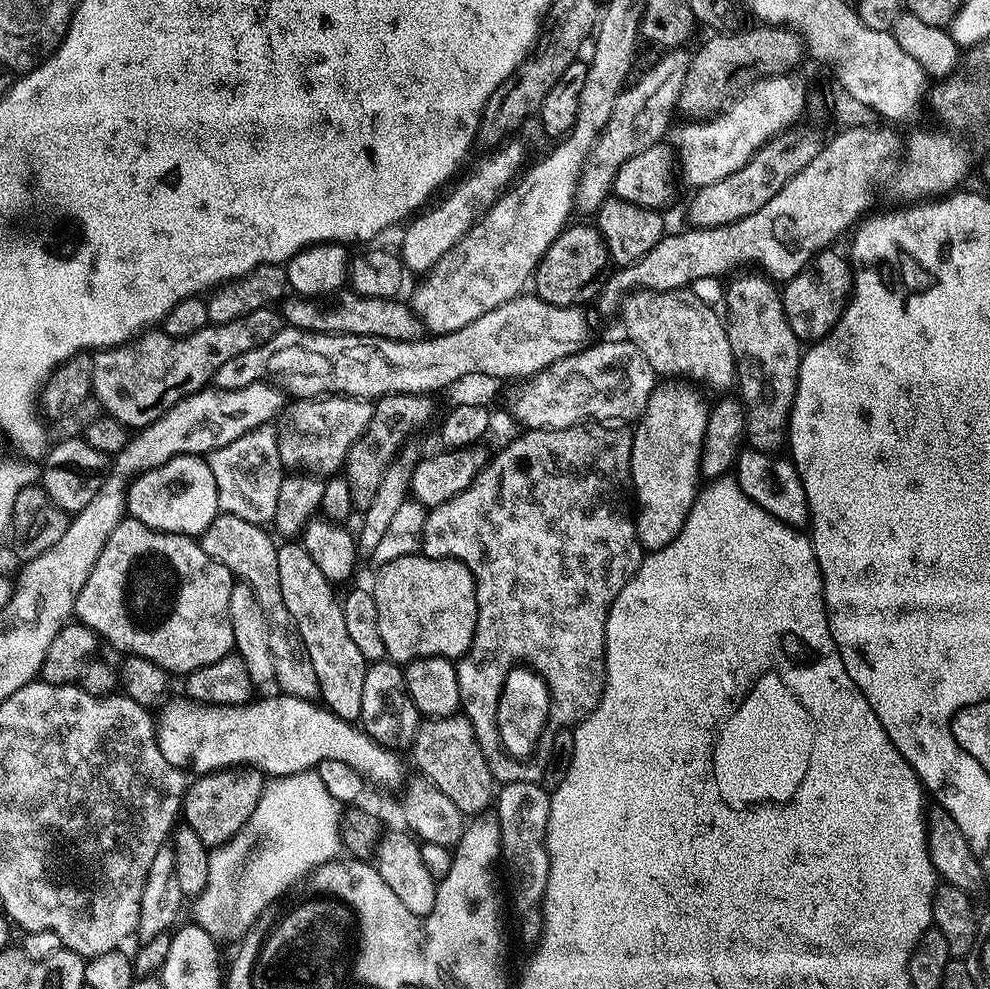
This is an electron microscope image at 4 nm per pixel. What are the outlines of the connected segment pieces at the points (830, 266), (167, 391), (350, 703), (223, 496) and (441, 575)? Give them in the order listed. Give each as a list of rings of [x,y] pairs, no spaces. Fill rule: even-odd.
[[[825,250],[818,253],[797,276],[786,281],[782,288],[786,322],[790,322],[790,330],[794,330],[800,341],[815,342],[834,330],[851,297],[853,275],[852,265],[845,257],[843,260],[836,250]]]
[[[269,306],[262,310],[254,310],[242,318],[234,318],[234,322],[209,324],[189,336],[171,336],[162,330],[144,330],[125,344],[118,344],[115,348],[101,348],[92,356],[92,391],[91,395],[109,416],[122,422],[129,430],[139,430],[150,422],[157,420],[170,406],[174,406],[182,398],[207,388],[213,383],[218,369],[230,358],[238,354],[246,354],[246,350],[254,350],[274,334],[278,334],[282,327],[282,316],[275,307]]]
[[[281,543],[276,553],[278,554],[278,586],[282,594],[282,602],[286,602],[286,610],[290,610],[290,618],[294,626],[302,642],[306,642],[306,654],[310,654],[314,674],[318,674],[319,699],[323,707],[338,718],[349,722],[359,721],[362,710],[362,678],[366,662],[346,630],[346,622],[342,619],[341,597],[326,578],[326,574],[318,570],[318,565],[314,563],[314,558],[310,558],[303,543]]]
[[[275,423],[263,424],[242,434],[242,438],[234,438],[230,446],[207,453],[206,459],[218,486],[221,513],[229,512],[234,518],[246,518],[246,522],[261,526],[271,525],[274,510],[278,510],[278,490],[282,490],[286,475],[279,458]]]
[[[413,554],[379,565],[377,572],[380,573],[376,581],[370,584],[370,591],[374,606],[378,606],[378,630],[382,633],[382,646],[387,659],[403,666],[411,660],[427,656],[445,656],[447,660],[455,662],[468,653],[476,636],[478,602],[472,571],[461,560]]]

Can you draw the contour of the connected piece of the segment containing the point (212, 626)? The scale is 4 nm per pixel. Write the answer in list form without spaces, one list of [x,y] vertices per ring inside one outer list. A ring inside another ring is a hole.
[[[125,518],[106,538],[106,546],[102,546],[102,554],[98,554],[98,562],[94,562],[94,570],[90,570],[86,586],[78,594],[74,616],[101,641],[109,640],[120,654],[146,658],[169,674],[187,674],[233,655],[236,643],[228,617],[233,583],[232,572],[205,554],[193,537],[156,532],[142,522]]]

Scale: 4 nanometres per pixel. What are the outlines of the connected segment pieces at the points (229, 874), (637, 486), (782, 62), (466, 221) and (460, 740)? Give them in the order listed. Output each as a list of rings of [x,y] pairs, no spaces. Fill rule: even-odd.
[[[314,770],[277,776],[269,779],[264,786],[262,798],[258,798],[258,806],[254,806],[254,814],[248,824],[242,826],[234,838],[230,838],[220,847],[211,849],[210,878],[206,882],[206,890],[195,897],[195,923],[206,930],[217,942],[233,940],[239,942],[254,927],[256,920],[279,896],[284,896],[288,888],[292,888],[300,879],[305,879],[318,866],[337,859],[341,855],[340,818],[342,805],[334,799],[322,783],[322,778]]]
[[[688,382],[661,383],[652,391],[646,410],[634,428],[630,488],[633,493],[636,491],[637,505],[635,504],[635,507],[638,509],[634,516],[636,536],[640,540],[640,547],[648,552],[657,552],[658,549],[674,542],[674,538],[678,538],[690,514],[690,506],[694,506],[697,491],[702,484],[700,455],[703,452],[710,404],[709,401],[706,402],[700,397],[700,392],[696,388],[699,387]]]
[[[755,26],[749,32],[732,32],[729,36],[712,34],[712,37],[695,53],[691,53],[688,61],[686,82],[682,82],[680,91],[679,111],[685,112],[688,118],[711,118],[725,106],[732,103],[738,96],[748,91],[752,85],[769,76],[783,76],[793,71],[792,67],[805,55],[806,49],[800,43],[799,36],[788,28],[779,26]]]
[[[511,144],[489,153],[489,157],[482,161],[442,204],[425,216],[417,215],[407,225],[409,228],[404,232],[404,245],[398,248],[398,252],[409,273],[427,273],[428,269],[438,262],[438,258],[446,254],[446,250],[453,248],[471,230],[472,225],[492,207],[492,203],[500,199],[517,175],[516,170],[524,162],[523,150],[518,145]]]
[[[433,716],[421,719],[420,728],[410,749],[416,759],[419,775],[426,777],[463,814],[479,814],[494,800],[494,781],[488,761],[484,759],[474,734],[474,726],[467,716]]]

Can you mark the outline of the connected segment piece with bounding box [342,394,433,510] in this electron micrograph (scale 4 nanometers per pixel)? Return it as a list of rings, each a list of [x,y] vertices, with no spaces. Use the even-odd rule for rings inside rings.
[[[428,394],[382,396],[371,405],[372,417],[369,424],[354,442],[342,467],[342,479],[350,488],[353,509],[363,510],[370,506],[370,502],[374,502],[374,494],[378,494],[378,482],[382,482],[382,474],[401,451],[405,443],[403,440],[427,420],[432,410],[432,400],[433,397]]]

